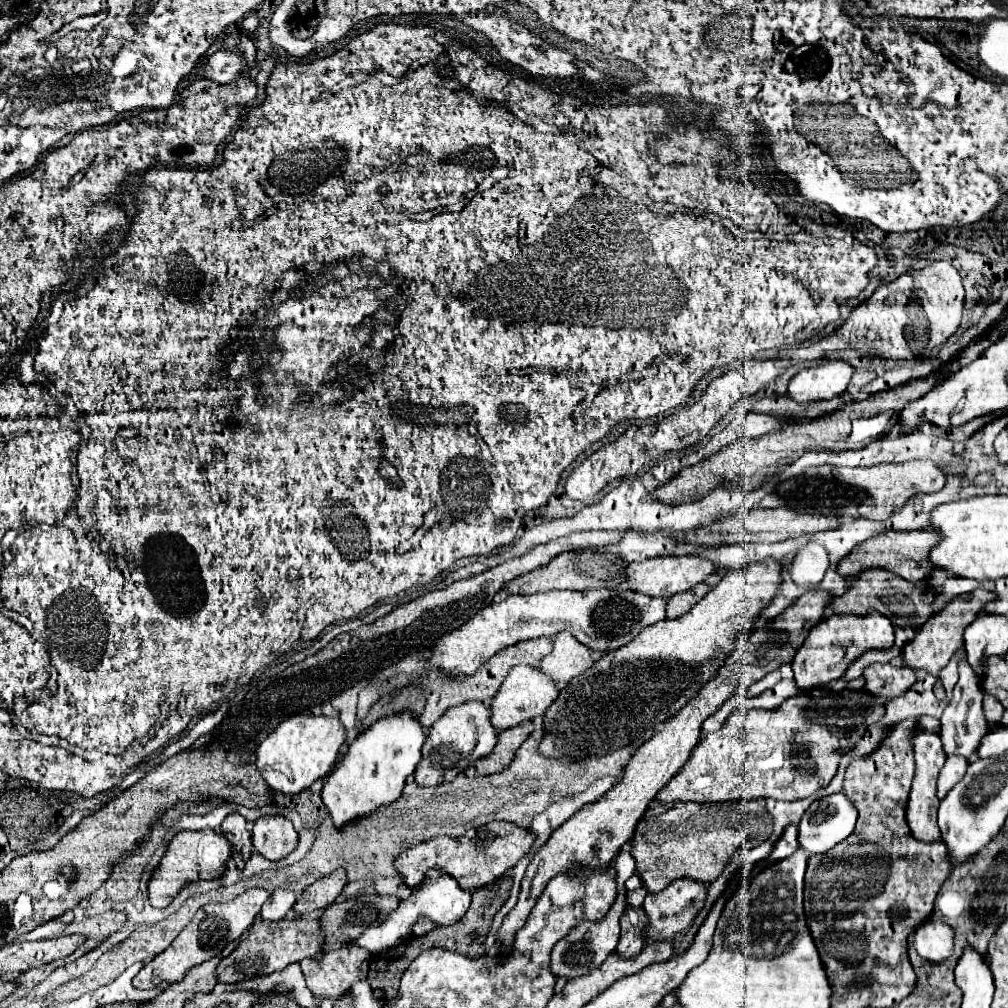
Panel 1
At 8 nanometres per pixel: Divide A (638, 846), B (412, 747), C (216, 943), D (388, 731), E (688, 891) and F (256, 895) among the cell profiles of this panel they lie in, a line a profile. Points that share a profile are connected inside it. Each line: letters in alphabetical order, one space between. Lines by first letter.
A
B D
C F
E

